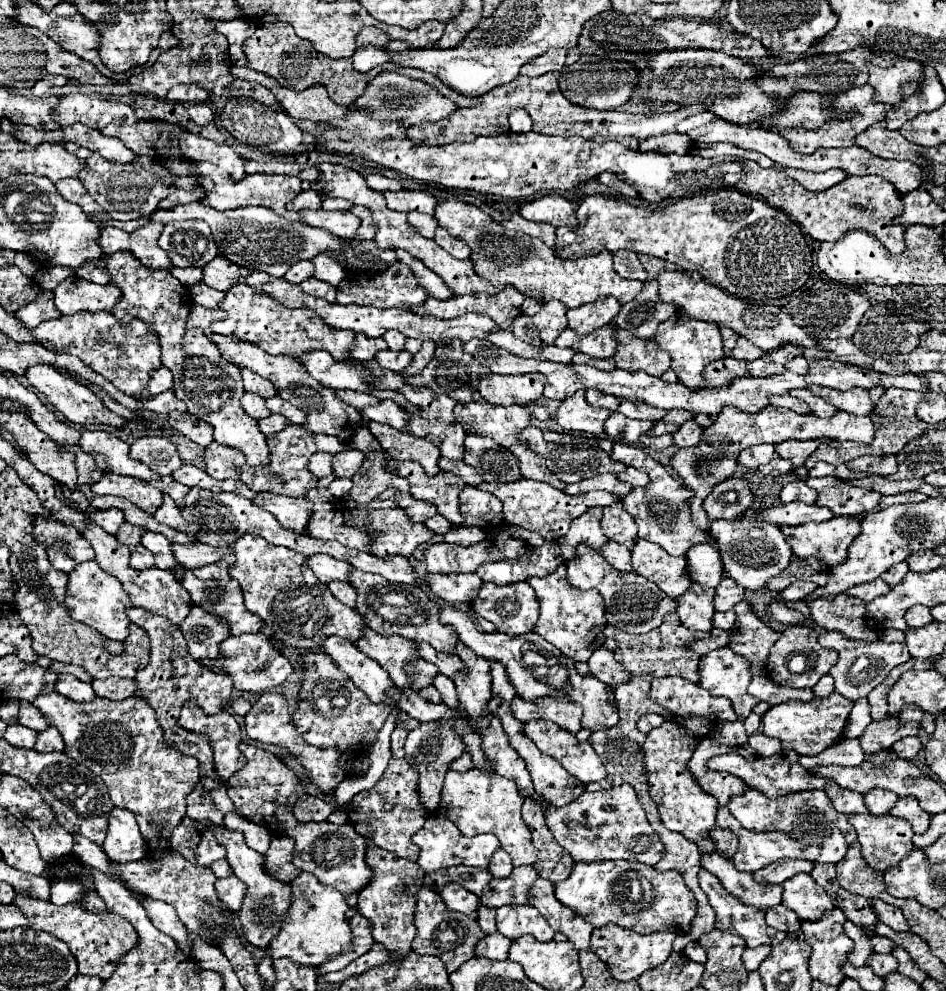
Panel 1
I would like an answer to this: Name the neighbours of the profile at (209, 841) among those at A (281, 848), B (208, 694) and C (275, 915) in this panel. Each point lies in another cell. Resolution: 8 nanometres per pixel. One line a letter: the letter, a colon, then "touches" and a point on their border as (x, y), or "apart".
A: apart
B: apart
C: touches (217, 840)

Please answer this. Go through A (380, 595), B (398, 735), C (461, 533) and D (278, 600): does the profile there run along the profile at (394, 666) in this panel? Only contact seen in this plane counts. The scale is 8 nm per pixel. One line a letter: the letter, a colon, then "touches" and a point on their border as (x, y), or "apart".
A: touches (392, 635)
B: apart
C: apart
D: touches (362, 635)

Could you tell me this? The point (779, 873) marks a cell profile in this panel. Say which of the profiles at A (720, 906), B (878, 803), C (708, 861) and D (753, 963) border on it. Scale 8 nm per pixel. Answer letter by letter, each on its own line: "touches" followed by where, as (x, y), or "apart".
A: apart
B: apart
C: touches (764, 883)
D: apart

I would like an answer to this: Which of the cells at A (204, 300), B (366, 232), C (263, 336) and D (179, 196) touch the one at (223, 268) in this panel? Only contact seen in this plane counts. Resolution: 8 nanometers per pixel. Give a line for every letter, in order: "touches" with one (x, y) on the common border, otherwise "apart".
A: touches (212, 287)
B: apart
C: touches (232, 286)
D: apart

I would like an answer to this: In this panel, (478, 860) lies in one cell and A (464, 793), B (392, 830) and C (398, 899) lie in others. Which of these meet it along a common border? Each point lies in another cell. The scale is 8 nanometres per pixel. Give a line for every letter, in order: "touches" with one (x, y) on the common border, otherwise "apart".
A: touches (465, 834)
B: touches (421, 826)
C: touches (421, 867)

